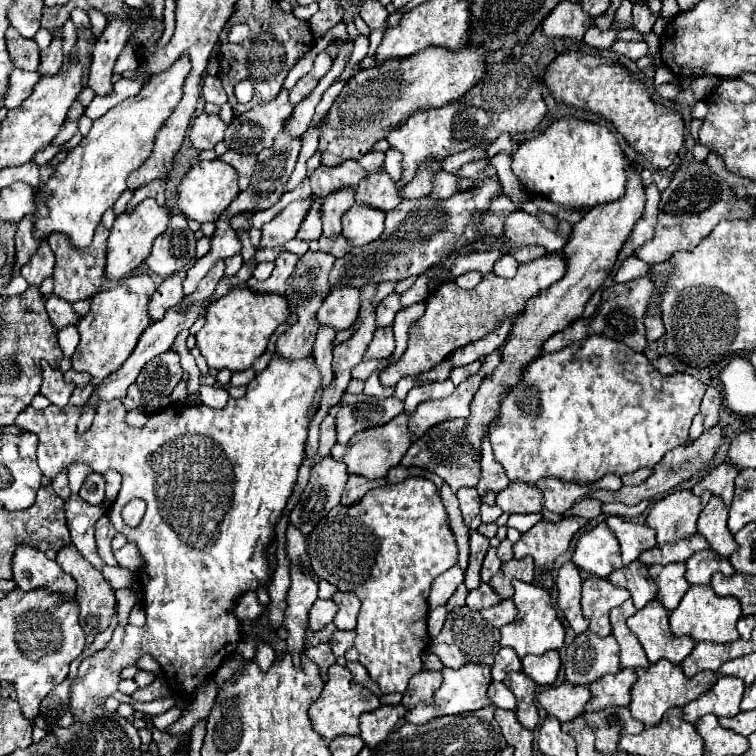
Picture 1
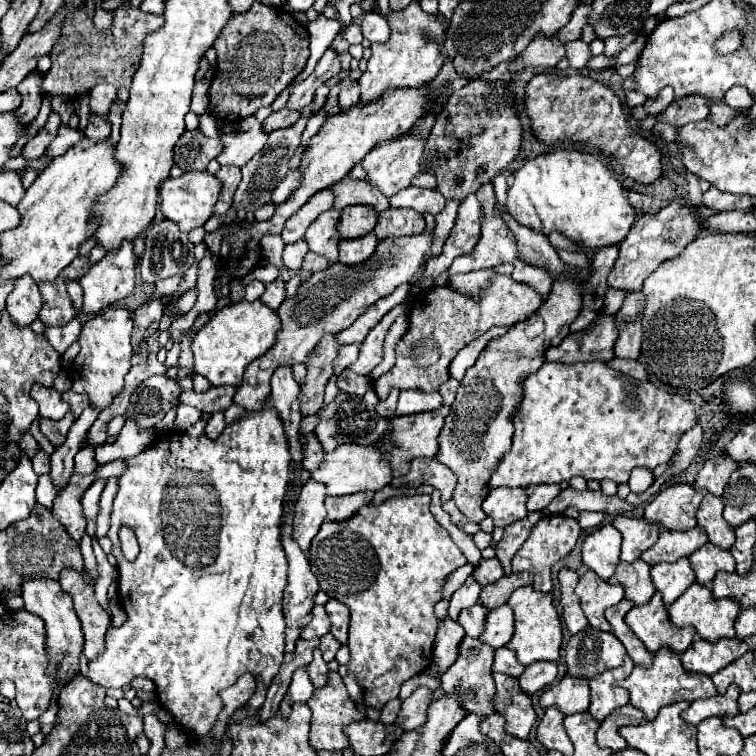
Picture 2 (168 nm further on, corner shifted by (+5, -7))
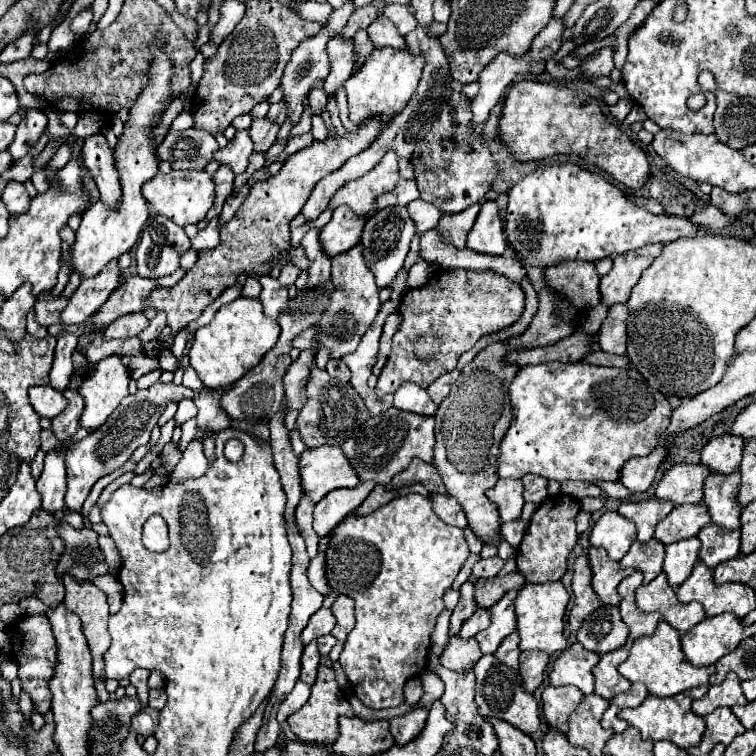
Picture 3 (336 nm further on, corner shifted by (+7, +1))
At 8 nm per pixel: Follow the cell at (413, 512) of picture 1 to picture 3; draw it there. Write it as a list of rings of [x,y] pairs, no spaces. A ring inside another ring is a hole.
[[[408,494],[390,500],[372,514],[346,516],[328,534],[326,546],[326,580],[328,586],[346,594],[356,602],[356,624],[346,638],[340,654],[342,670],[354,686],[356,696],[364,706],[380,710],[402,704],[402,688],[410,676],[426,670],[426,658],[430,652],[430,636],[436,626],[436,618],[444,610],[442,594],[448,590],[460,572],[462,564],[470,556],[468,544],[460,528],[444,524],[432,510],[430,498],[422,494]]]

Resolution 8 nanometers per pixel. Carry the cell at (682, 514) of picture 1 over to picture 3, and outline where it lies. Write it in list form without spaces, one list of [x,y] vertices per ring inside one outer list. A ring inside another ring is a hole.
[[[678,464],[666,470],[656,488],[656,500],[670,500],[674,506],[698,504],[702,500],[702,486],[710,470],[702,464]]]

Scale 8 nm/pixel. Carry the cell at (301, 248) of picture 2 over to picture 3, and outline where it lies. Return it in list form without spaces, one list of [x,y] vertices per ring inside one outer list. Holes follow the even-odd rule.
[[[288,262],[288,264],[282,268],[278,280],[282,282],[282,286],[290,286],[290,284],[294,284],[294,280],[296,280],[298,274],[300,274],[300,270],[298,270],[292,262]]]

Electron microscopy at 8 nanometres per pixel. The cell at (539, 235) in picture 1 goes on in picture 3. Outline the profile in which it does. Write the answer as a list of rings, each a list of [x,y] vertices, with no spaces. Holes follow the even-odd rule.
[[[486,200],[480,208],[476,224],[470,230],[468,248],[482,254],[504,254],[506,240],[502,232],[502,220],[498,216],[498,204]]]

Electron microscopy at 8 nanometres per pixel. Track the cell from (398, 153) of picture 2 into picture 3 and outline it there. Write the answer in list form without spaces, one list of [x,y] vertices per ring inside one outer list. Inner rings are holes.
[[[390,150],[388,154],[384,154],[384,158],[364,176],[348,182],[346,186],[342,186],[330,206],[338,208],[340,204],[350,206],[356,214],[360,216],[370,216],[372,214],[372,202],[378,194],[390,192],[396,182],[400,180],[400,172],[398,172],[398,156],[394,150]]]

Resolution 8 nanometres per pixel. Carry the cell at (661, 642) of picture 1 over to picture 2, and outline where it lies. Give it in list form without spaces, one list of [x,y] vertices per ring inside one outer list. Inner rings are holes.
[[[654,594],[650,602],[642,606],[634,606],[626,614],[626,624],[634,630],[634,634],[646,644],[650,652],[660,650],[662,646],[672,648],[682,654],[694,640],[694,628],[678,628],[670,622],[668,610],[662,602],[662,594]]]

